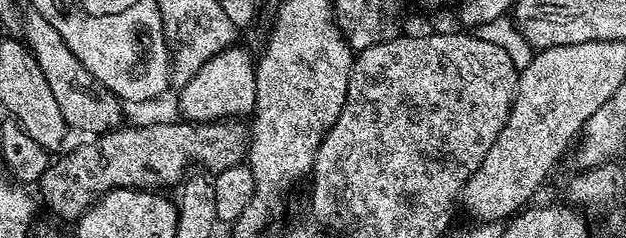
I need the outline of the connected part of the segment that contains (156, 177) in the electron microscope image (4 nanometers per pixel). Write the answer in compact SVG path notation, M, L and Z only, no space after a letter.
M226 118L209 126L198 122L181 123L154 124L151 128L115 128L113 132L97 137L98 148L94 144L88 145L86 156L82 152L75 156L59 155L40 181L47 206L56 215L74 222L92 207L99 196L105 196L114 188L166 190L169 184L181 185L193 164L203 164L207 173L216 174L239 163L240 156L234 149L238 132L234 129L233 119Z

